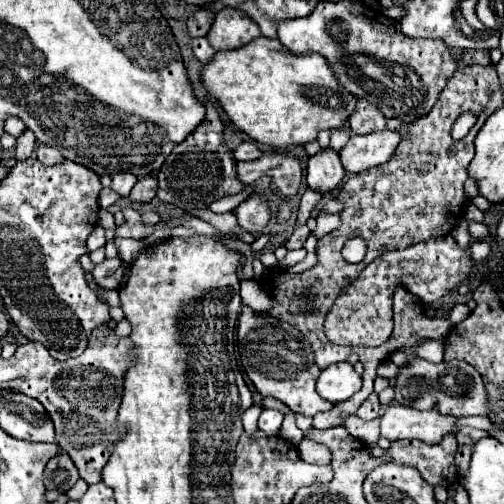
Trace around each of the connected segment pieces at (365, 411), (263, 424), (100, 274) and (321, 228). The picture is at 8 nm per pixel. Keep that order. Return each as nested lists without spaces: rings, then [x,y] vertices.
[[[372,392],[372,394],[368,396],[368,400],[358,408],[356,416],[362,418],[362,420],[374,420],[374,418],[378,418],[378,416],[380,416],[380,402],[378,402],[378,394]]]
[[[262,410],[260,418],[258,418],[258,428],[266,434],[278,434],[282,418],[284,416],[278,410]]]
[[[112,258],[112,260],[104,260],[104,262],[100,262],[96,268],[94,268],[94,272],[92,272],[92,276],[96,278],[96,280],[102,280],[102,278],[106,278],[106,276],[112,276],[116,270],[118,270],[118,266],[122,264],[122,260],[120,258]]]
[[[321,213],[316,218],[316,230],[312,232],[318,239],[322,236],[336,230],[341,225],[341,219],[339,214]]]

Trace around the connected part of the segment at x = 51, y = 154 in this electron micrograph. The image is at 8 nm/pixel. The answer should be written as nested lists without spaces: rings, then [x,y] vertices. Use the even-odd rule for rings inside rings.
[[[41,145],[38,150],[36,150],[38,158],[42,160],[45,166],[52,166],[52,164],[60,164],[64,158],[60,156],[59,150],[54,150],[54,148],[46,145]]]

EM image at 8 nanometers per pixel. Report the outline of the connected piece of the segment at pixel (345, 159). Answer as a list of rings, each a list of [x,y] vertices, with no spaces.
[[[392,130],[372,132],[364,136],[352,134],[346,146],[338,152],[338,156],[348,174],[360,174],[368,168],[388,162],[398,144],[400,144],[400,134]]]

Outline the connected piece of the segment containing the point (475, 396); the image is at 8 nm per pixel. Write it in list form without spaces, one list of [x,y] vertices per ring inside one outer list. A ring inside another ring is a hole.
[[[412,358],[406,366],[400,368],[396,380],[394,380],[394,392],[396,402],[402,406],[410,406],[416,410],[440,410],[442,414],[452,416],[476,416],[476,414],[488,414],[488,398],[484,390],[484,382],[476,368],[472,368],[468,362],[452,360],[452,362],[440,362],[432,364],[422,358]]]

